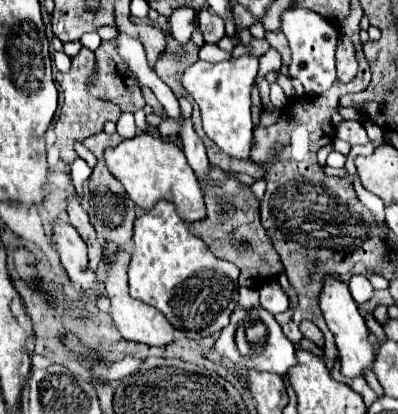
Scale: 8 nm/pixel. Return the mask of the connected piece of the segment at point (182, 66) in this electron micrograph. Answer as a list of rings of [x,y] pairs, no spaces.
[[[159,18],[155,22],[155,26],[159,26],[163,32],[165,32],[165,38],[167,38],[167,46],[165,50],[159,54],[159,60],[155,62],[155,72],[159,74],[159,78],[173,90],[173,94],[177,98],[189,98],[185,94],[185,88],[181,84],[181,76],[183,72],[187,70],[189,64],[195,64],[199,60],[197,56],[197,46],[193,46],[193,42],[181,46],[177,44],[171,34],[167,32],[167,18]]]

